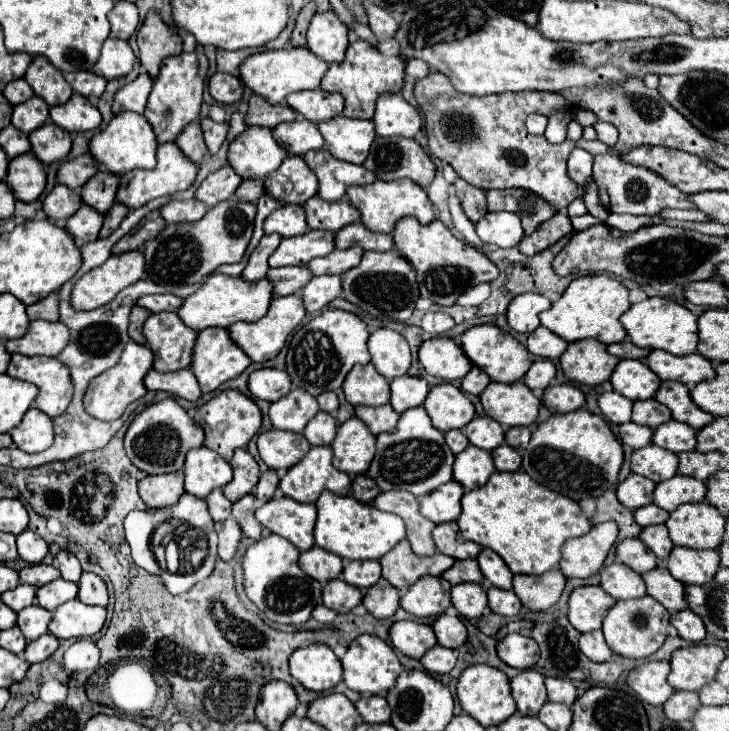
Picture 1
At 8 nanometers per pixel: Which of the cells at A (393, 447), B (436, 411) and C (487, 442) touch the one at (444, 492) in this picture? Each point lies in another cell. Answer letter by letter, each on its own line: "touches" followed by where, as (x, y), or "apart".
A: touches (435, 489)
B: apart
C: apart

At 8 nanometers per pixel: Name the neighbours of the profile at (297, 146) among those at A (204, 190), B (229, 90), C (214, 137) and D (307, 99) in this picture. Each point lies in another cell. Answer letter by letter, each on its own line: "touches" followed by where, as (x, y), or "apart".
A: apart
B: apart
C: apart
D: touches (308, 120)

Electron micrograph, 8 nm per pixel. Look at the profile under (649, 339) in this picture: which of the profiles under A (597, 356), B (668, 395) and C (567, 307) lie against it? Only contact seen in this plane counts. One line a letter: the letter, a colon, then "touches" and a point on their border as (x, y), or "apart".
A: apart
B: apart
C: touches (622, 324)

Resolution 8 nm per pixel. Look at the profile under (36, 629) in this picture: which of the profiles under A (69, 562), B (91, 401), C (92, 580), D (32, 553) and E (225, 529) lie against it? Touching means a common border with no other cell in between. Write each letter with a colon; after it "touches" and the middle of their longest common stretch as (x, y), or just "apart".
A: apart
B: apart
C: apart
D: apart
E: apart

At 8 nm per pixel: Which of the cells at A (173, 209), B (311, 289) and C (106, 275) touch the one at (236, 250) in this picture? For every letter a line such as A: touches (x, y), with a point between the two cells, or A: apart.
A: touches (188, 221)
B: apart
C: touches (144, 262)

